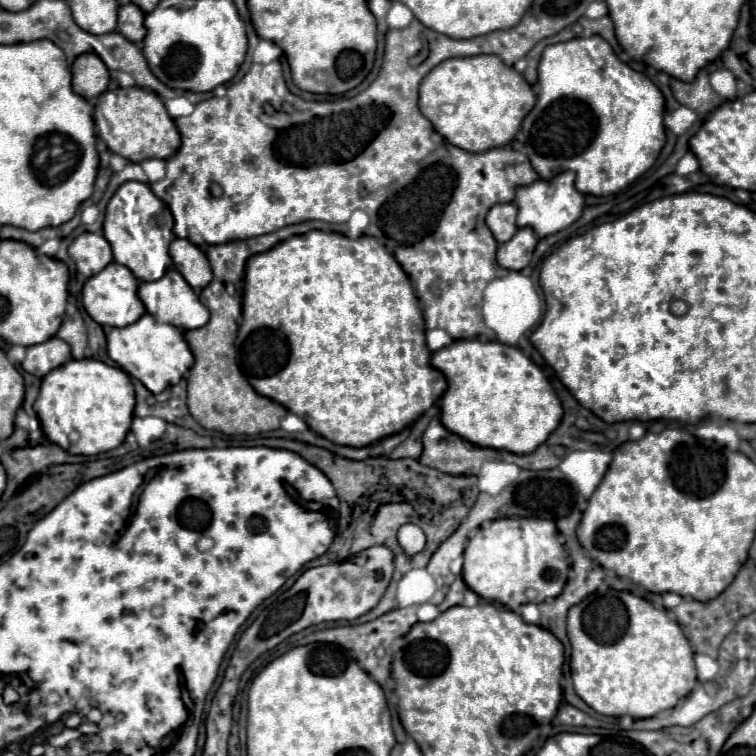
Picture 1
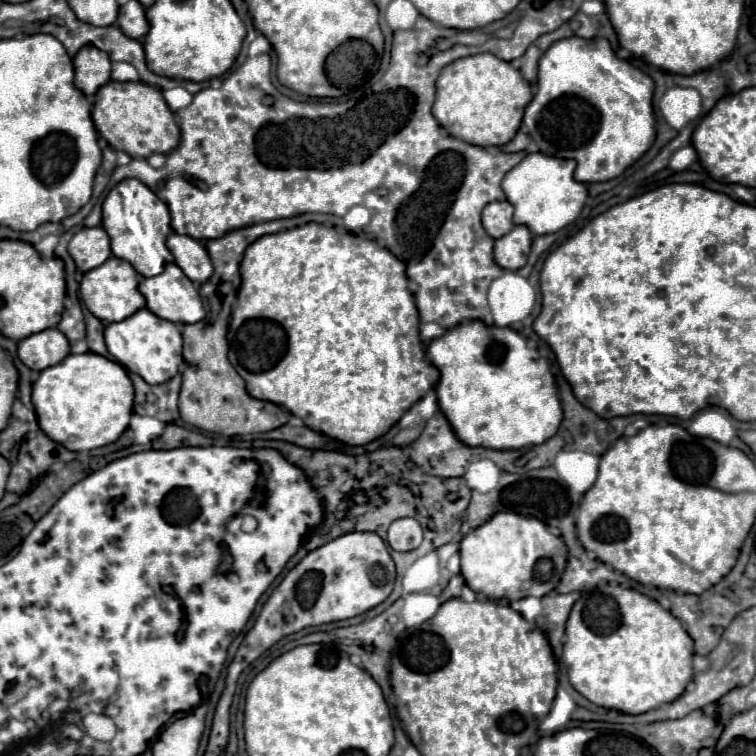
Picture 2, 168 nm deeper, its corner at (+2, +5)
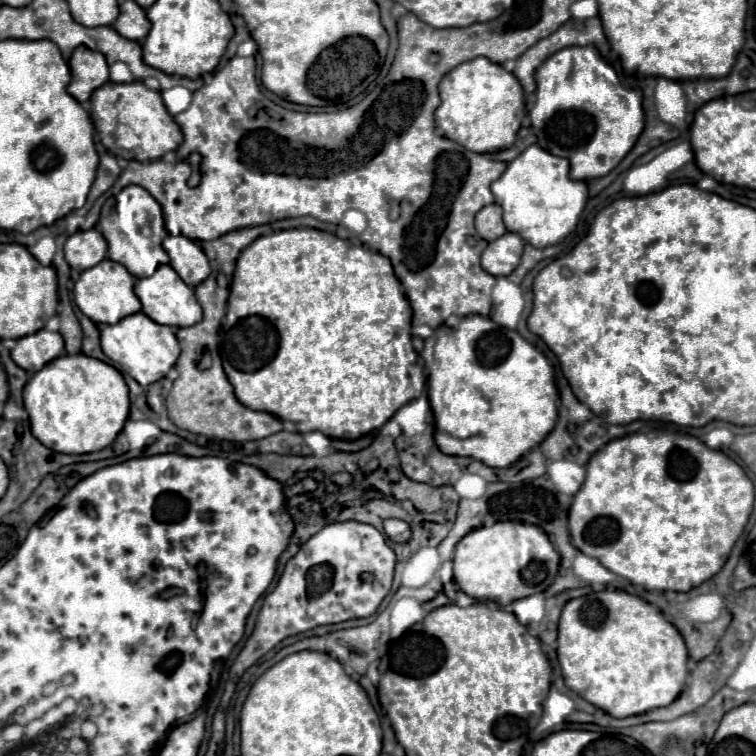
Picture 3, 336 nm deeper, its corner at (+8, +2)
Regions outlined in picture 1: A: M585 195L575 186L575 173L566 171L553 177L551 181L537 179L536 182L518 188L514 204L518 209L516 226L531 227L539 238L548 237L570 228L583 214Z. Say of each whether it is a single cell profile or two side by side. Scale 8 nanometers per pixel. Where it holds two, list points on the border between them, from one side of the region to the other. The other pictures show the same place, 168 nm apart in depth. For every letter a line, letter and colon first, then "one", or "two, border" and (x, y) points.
A: one

